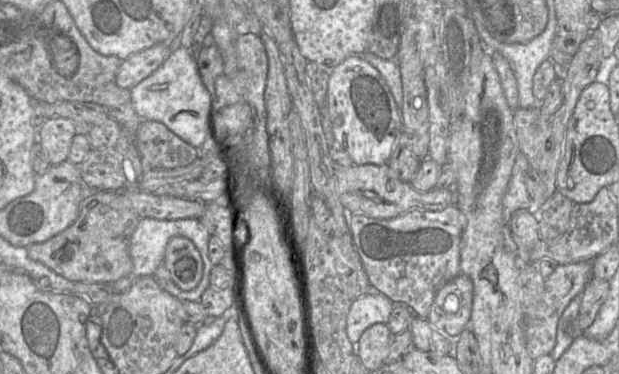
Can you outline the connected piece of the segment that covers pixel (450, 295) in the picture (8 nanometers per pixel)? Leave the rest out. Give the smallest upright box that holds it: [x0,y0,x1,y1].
[427,273,473,339]

